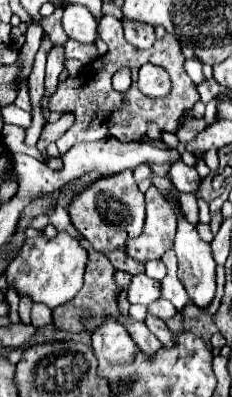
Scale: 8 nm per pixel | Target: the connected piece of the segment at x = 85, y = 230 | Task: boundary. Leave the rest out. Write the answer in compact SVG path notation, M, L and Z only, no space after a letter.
M127 169L93 181L69 203L69 217L73 221L73 227L79 229L79 233L93 245L93 249L105 253L115 269L123 269L133 275L145 271L141 263L135 263L125 255L125 239L137 237L143 229L145 219L145 201L133 179L133 171Z

